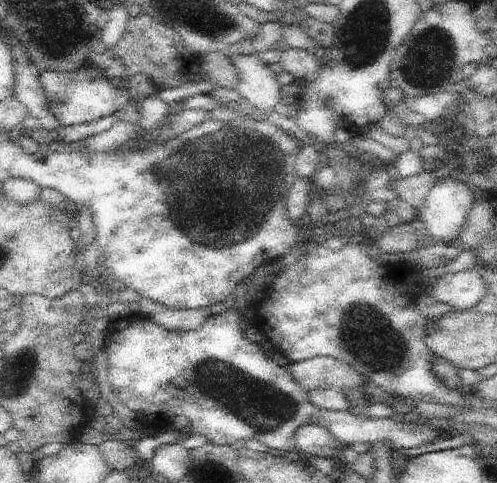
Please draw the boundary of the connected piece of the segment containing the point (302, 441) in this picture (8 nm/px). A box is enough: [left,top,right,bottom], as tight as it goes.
[295,424,341,459]

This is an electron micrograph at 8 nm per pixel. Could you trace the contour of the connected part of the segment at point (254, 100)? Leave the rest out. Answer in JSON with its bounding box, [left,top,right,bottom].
[227,53,282,117]

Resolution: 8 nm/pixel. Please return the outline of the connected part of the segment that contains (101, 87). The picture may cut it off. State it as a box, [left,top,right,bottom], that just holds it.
[40,63,132,127]

